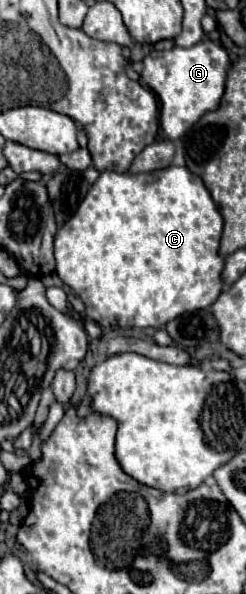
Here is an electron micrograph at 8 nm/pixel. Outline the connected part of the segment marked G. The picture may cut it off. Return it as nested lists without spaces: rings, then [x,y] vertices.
[[[208,37],[191,48],[173,46],[171,50],[153,50],[145,56],[141,78],[145,86],[149,86],[159,98],[159,120],[167,140],[177,142],[205,112],[219,108],[219,102],[223,98],[225,72],[229,66],[230,59],[226,49]]]

